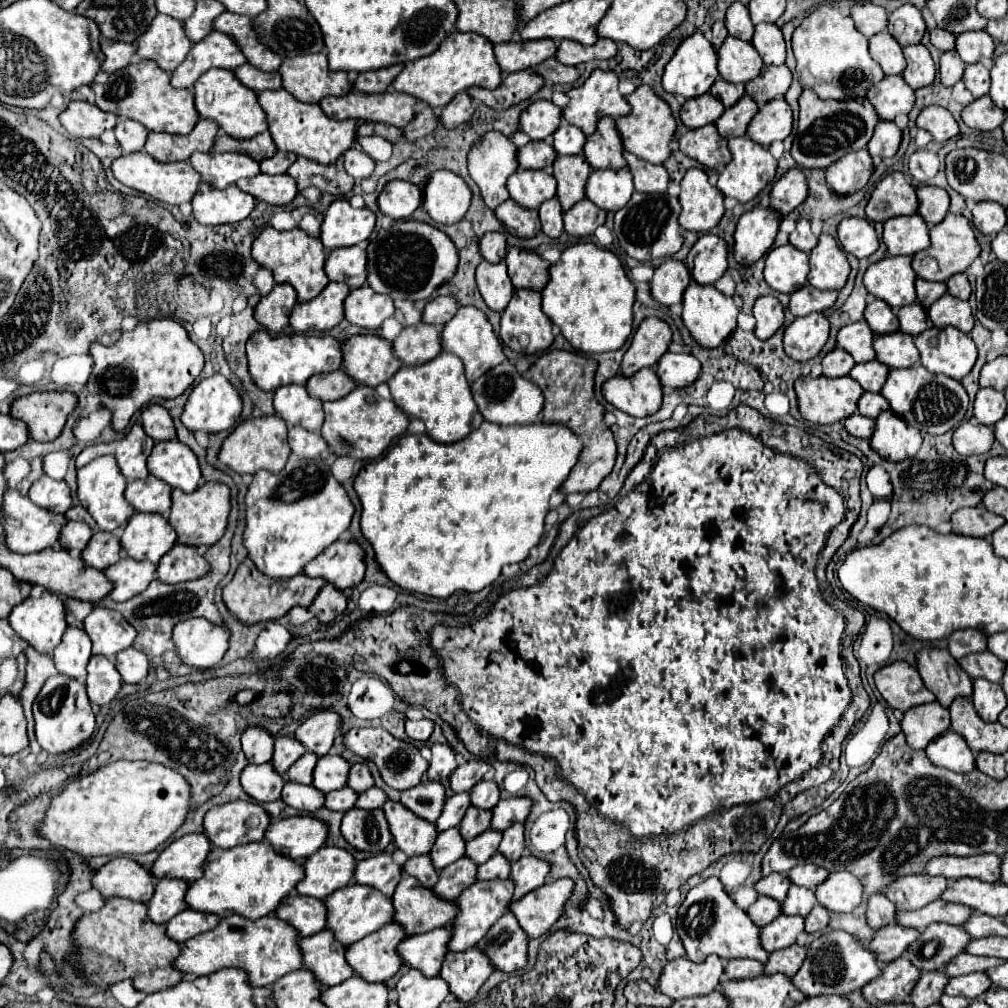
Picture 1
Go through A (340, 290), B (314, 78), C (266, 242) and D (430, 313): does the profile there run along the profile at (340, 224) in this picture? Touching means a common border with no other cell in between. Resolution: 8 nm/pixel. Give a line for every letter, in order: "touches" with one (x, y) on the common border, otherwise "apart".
A: apart
B: apart
C: touches (322, 244)
D: apart

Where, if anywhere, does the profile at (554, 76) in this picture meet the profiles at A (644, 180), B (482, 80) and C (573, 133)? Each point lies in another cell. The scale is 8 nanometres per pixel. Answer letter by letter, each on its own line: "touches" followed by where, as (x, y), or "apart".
A: apart
B: apart
C: apart

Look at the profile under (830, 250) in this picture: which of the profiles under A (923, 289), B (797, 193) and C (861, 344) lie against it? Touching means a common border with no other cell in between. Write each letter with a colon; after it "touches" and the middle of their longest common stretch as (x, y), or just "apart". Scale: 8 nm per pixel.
A: apart
B: apart
C: apart

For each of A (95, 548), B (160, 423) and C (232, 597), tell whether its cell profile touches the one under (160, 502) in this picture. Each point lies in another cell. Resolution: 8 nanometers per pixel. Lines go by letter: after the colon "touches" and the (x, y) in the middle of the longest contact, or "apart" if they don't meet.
A: apart
B: apart
C: apart

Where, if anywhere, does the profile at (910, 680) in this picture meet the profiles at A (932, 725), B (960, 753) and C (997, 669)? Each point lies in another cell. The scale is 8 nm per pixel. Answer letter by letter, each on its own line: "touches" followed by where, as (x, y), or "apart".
A: touches (919, 704)
B: apart
C: apart

